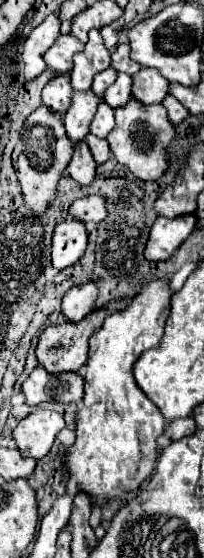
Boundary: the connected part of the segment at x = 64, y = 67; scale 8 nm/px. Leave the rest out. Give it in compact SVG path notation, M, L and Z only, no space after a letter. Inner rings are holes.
M60 35L56 43L46 51L44 61L54 73L70 73L72 71L72 57L82 53L84 45L72 35Z

